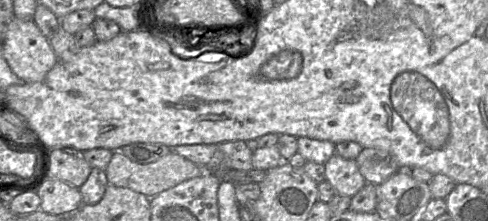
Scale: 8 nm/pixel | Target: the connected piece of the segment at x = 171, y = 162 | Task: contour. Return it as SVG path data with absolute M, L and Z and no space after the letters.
M170 152L157 161L148 164L138 164L121 153L113 153L104 171L109 184L117 187L129 188L147 197L155 197L159 193L186 180L202 176L206 173L214 173L198 166L175 152Z

